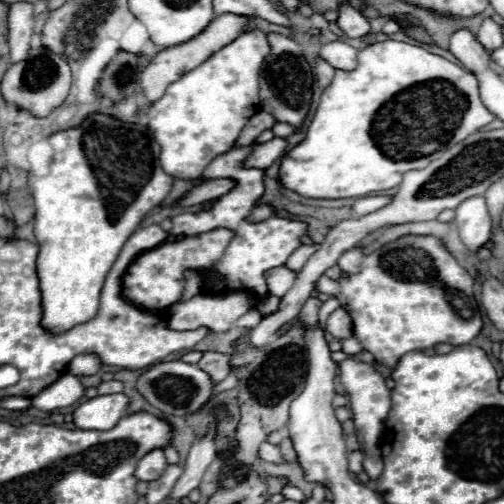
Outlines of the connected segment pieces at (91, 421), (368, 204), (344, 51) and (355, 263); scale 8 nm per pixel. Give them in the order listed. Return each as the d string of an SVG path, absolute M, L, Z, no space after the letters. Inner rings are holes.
M125 394L95 396L73 412L75 426L81 430L109 430L125 416L127 404L129 398Z
M365 196L365 198L359 198L359 200L353 204L353 212L355 212L355 216L371 214L371 212L383 208L389 200L391 200L389 196Z
M341 40L323 44L319 56L325 58L333 68L353 70L357 66L357 50L353 46L349 46L347 42L341 42Z
M351 248L351 250L347 250L347 254L341 254L337 266L339 266L345 274L357 274L361 260L363 260L361 248Z

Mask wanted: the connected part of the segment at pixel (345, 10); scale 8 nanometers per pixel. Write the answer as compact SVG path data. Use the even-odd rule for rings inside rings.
M347 4L339 8L337 24L349 38L361 38L361 36L369 34L369 30L371 30L369 20L359 10L355 10L353 6L347 6Z

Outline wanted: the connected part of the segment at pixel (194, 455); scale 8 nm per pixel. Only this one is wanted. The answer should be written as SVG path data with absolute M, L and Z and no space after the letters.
M211 430L203 440L195 442L189 450L189 456L185 460L185 470L181 474L181 478L177 480L177 484L173 486L169 498L173 502L179 502L181 498L185 498L191 490L195 490L207 470L207 466L217 458L215 452L215 430Z

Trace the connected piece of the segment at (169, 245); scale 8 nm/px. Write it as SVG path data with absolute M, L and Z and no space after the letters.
M211 230L207 234L199 234L191 238L163 242L151 252L143 252L139 258L133 260L133 264L127 268L123 276L125 298L145 310L167 310L179 300L183 292L183 284L185 284L183 272L189 268L211 270L215 262L219 262L219 258L223 256L223 250L227 248L229 240L231 240L231 230Z

